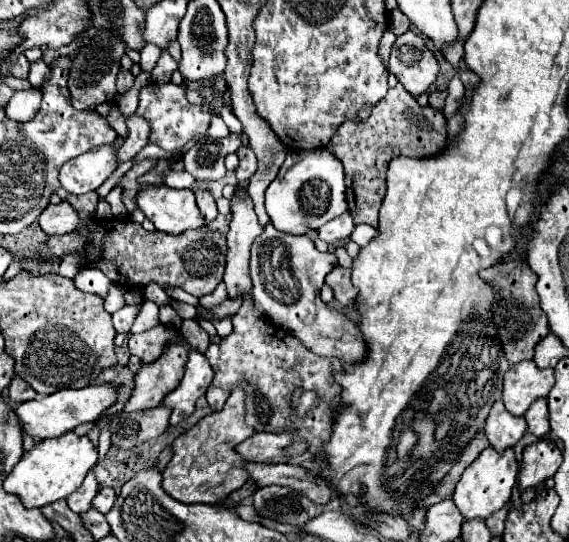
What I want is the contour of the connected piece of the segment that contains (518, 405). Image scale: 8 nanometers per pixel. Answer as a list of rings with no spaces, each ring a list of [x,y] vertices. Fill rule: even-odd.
[[[535,361],[517,363],[503,377],[503,403],[515,417],[523,417],[533,401],[547,397],[553,385],[553,369],[537,369]]]

